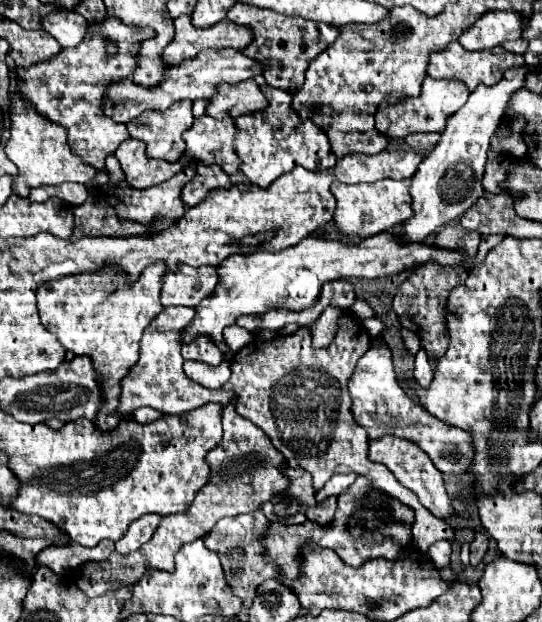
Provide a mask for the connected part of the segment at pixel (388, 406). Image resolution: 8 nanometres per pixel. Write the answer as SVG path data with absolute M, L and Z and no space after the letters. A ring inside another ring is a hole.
M373 338L371 348L359 358L355 372L349 380L351 392L351 414L359 426L363 426L369 434L369 440L377 440L379 436L399 436L415 442L423 452L429 454L437 470L445 474L461 474L467 472L473 460L471 436L459 428L451 428L445 422L431 416L427 410L421 410L413 400L397 386L397 376L393 370L391 348L381 340Z

